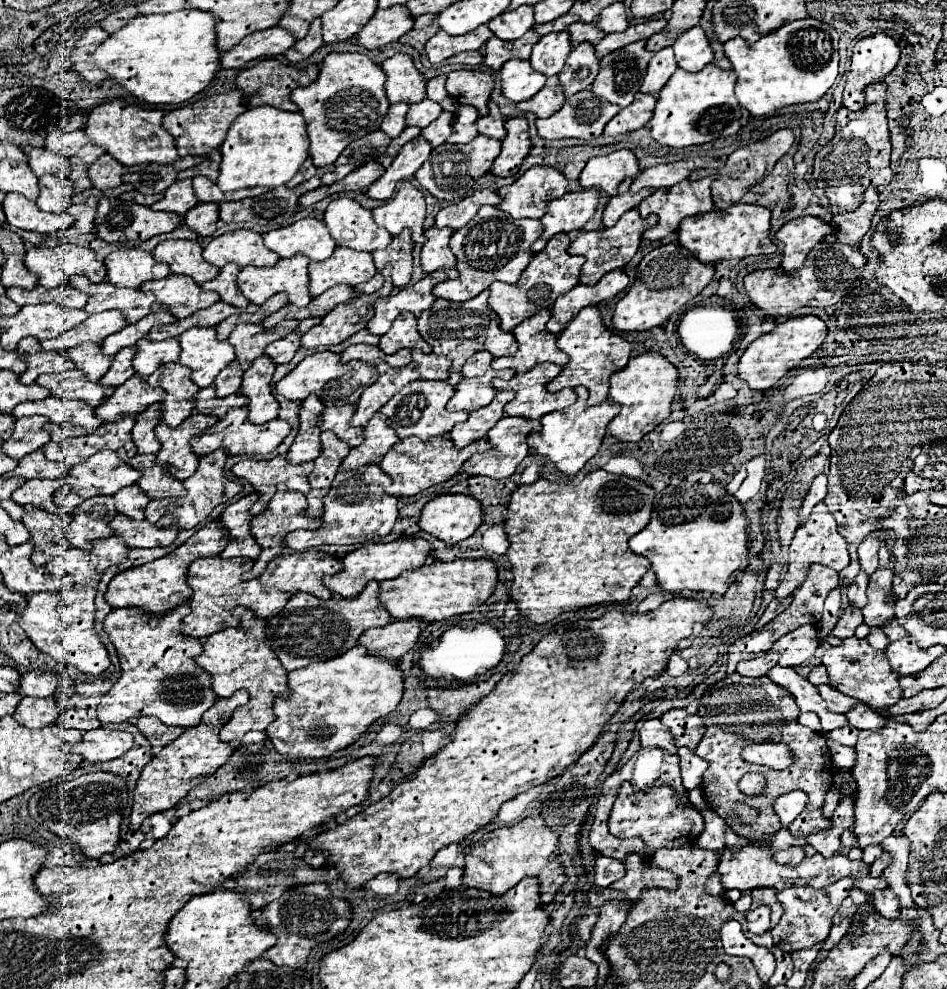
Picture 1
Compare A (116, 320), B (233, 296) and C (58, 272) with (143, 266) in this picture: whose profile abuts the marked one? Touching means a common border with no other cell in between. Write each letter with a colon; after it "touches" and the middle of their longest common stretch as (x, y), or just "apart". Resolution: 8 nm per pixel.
A: apart
B: apart
C: touches (106, 270)

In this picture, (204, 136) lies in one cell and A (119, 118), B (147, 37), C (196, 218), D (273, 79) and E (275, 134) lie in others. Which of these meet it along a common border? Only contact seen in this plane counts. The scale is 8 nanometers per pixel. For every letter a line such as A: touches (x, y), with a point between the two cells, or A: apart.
A: touches (169, 134)
B: touches (179, 105)
C: apart
D: touches (243, 96)
E: touches (230, 126)

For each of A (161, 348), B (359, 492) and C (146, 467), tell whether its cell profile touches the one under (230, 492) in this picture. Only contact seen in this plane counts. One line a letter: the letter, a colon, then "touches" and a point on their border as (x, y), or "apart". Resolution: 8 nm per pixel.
A: apart
B: apart
C: touches (180, 496)

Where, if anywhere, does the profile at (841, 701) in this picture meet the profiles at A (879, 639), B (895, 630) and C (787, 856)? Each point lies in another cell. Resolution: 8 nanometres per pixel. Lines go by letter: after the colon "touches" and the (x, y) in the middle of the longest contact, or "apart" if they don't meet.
A: apart
B: apart
C: apart

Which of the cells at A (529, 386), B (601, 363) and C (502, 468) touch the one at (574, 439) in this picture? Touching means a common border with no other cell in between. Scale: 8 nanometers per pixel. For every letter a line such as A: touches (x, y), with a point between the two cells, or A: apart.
A: touches (565, 407)
B: touches (588, 396)
C: touches (529, 433)

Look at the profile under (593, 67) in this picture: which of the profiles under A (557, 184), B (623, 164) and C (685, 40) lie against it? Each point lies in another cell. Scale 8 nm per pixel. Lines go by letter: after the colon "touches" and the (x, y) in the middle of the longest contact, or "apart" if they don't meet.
A: apart
B: apart
C: apart

